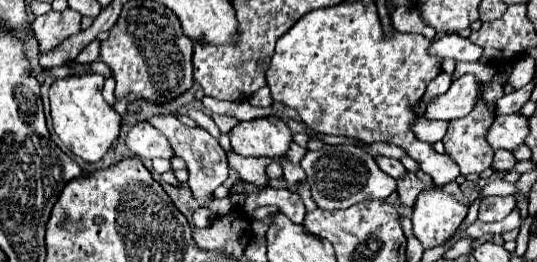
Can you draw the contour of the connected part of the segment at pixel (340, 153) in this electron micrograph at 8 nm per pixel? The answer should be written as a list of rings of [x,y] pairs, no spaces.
[[[323,145],[319,151],[307,151],[299,163],[311,185],[311,199],[321,209],[345,209],[367,199],[387,199],[395,191],[395,179],[383,173],[373,157],[355,145]]]

